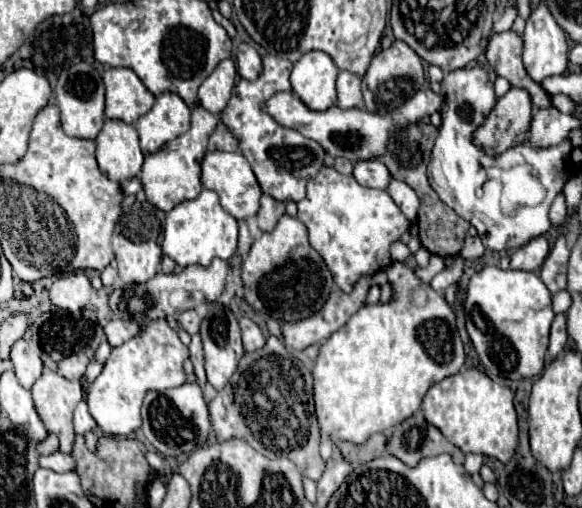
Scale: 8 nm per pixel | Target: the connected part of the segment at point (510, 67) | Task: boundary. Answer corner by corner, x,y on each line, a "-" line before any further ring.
509,30
509,32
503,32
503,34
491,36
485,56
487,56
489,66
497,72
497,76
509,80
509,84
515,86
515,88
527,90
529,96
531,96
531,102
537,108
549,108
551,98
525,72
523,62
521,62
521,50
523,50
521,36
517,36
513,30

